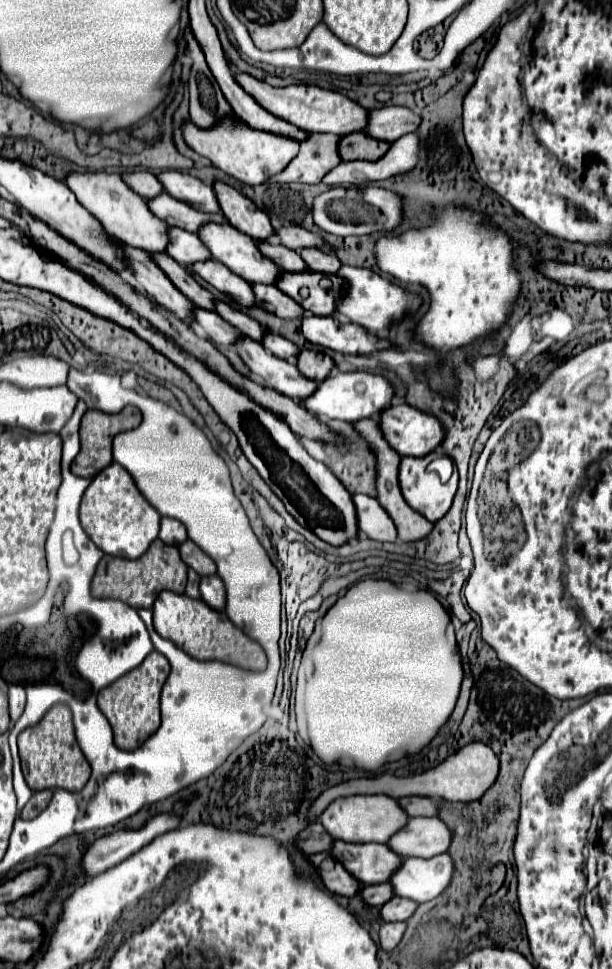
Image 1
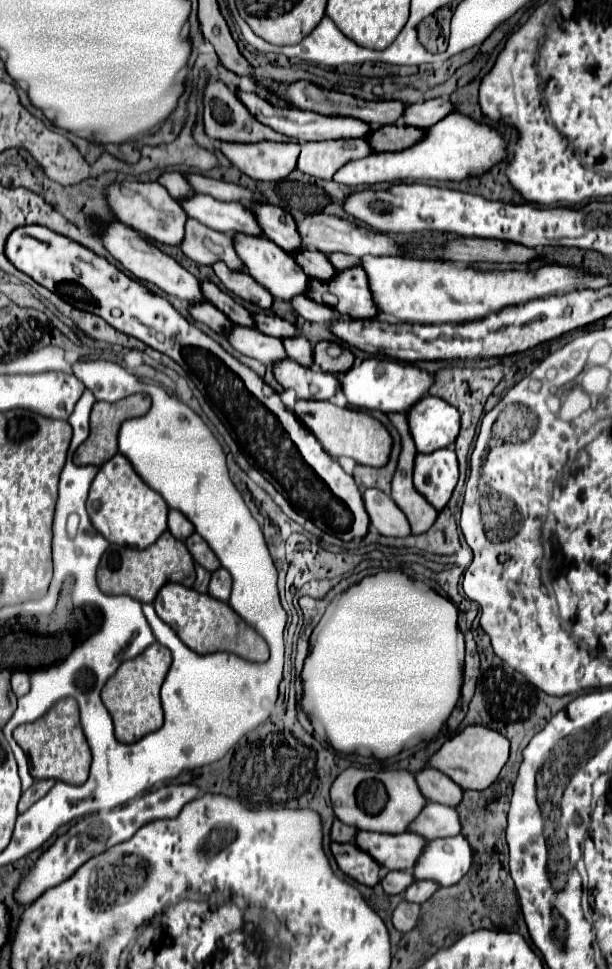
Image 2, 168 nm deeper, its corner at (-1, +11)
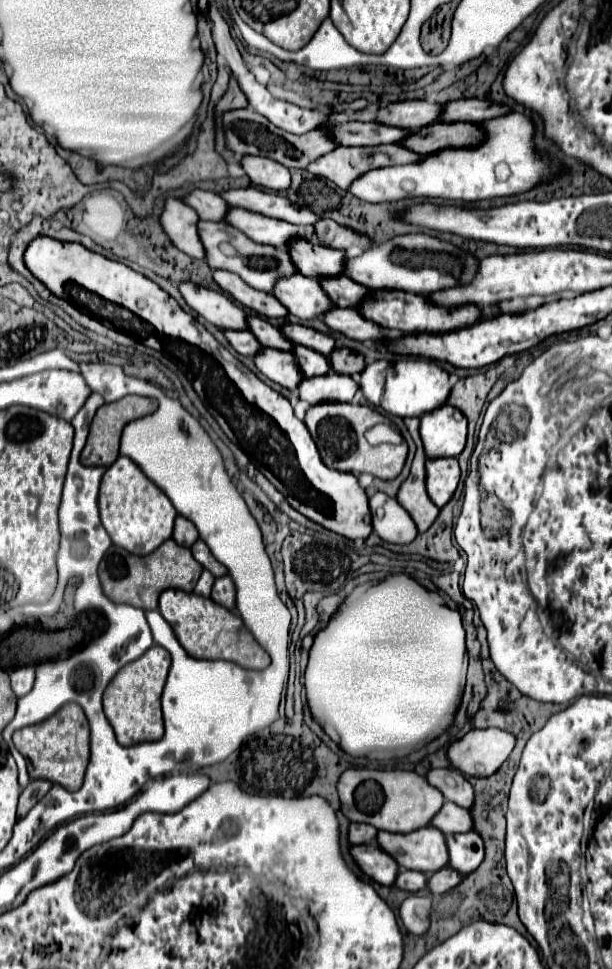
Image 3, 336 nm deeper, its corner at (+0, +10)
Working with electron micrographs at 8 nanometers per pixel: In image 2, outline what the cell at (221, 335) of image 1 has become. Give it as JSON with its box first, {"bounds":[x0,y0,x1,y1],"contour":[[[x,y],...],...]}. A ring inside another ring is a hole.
{"bounds":[228,325,286,369],"contour":[[[236,325],[232,329],[232,337],[228,337],[232,347],[240,351],[246,357],[262,361],[268,369],[272,369],[278,361],[286,359],[286,351],[280,339],[268,337],[260,333],[258,329],[244,329],[242,325]]]}

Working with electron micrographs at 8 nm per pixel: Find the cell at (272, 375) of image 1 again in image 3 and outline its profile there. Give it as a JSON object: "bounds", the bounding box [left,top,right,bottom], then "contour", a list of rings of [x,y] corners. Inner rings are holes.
{"bounds":[297,372,357,404],"contour":[[[329,372],[315,378],[303,378],[297,386],[299,398],[307,404],[319,402],[351,402],[357,392],[357,382],[351,376]]]}

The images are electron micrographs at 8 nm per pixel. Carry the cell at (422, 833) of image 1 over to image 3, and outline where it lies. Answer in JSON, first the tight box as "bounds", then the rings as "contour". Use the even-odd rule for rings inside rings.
{"bounds":[431,802,473,834],"contour":[[[445,802],[439,814],[435,814],[435,820],[431,824],[441,830],[443,834],[459,834],[459,832],[469,832],[473,828],[473,820],[469,810],[459,808],[451,802]]]}

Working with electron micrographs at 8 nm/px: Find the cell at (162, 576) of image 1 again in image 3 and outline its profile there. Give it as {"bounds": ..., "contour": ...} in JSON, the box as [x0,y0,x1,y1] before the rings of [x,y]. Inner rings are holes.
{"bounds":[99,538,203,610],"contour":[[[169,538],[147,556],[135,556],[135,554],[129,554],[127,550],[123,550],[119,546],[111,546],[99,564],[99,578],[101,578],[103,592],[107,594],[109,600],[131,604],[131,606],[137,606],[143,610],[155,610],[159,594],[167,588],[193,592],[195,574],[199,580],[201,570],[203,568],[191,556],[191,550],[179,546],[173,538]]]}

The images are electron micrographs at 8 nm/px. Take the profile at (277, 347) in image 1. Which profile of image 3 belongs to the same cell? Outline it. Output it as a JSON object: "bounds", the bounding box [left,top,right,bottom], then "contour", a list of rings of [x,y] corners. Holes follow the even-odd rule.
{"bounds":[293,344,329,378],"contour":[[[295,344],[293,354],[299,360],[299,366],[301,366],[301,370],[303,370],[303,374],[307,378],[321,376],[321,374],[325,374],[329,370],[329,358],[319,354],[319,352],[315,352],[315,350],[311,350],[311,348]]]}

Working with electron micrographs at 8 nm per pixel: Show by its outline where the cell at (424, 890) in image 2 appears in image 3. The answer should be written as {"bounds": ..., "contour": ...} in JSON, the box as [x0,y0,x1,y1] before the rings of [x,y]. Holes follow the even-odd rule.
{"bounds":[427,866,461,894],"contour":[[[445,866],[427,878],[427,888],[431,894],[443,894],[443,892],[455,888],[459,882],[461,882],[461,876],[455,870],[449,870]]]}

